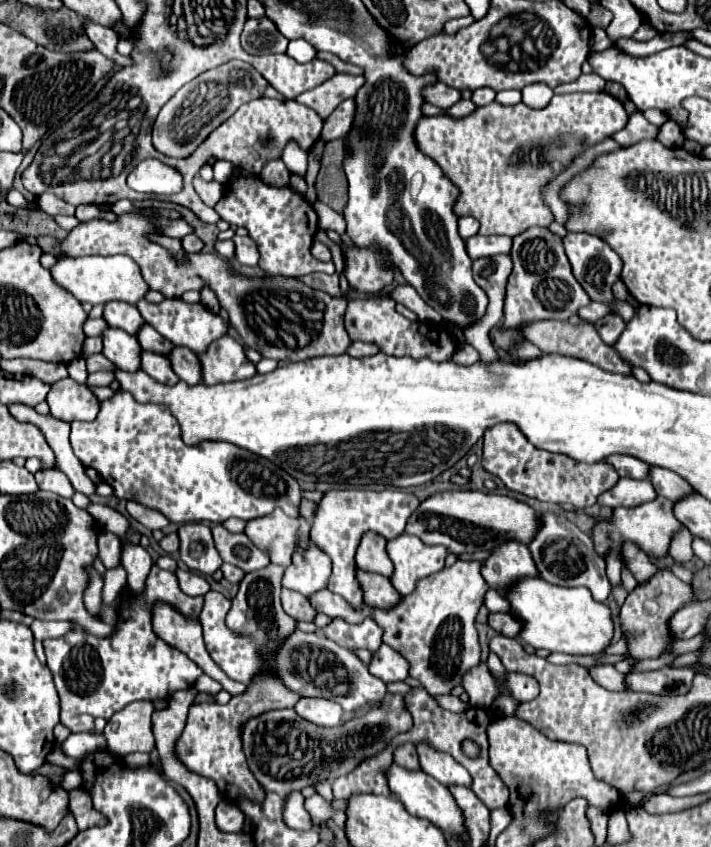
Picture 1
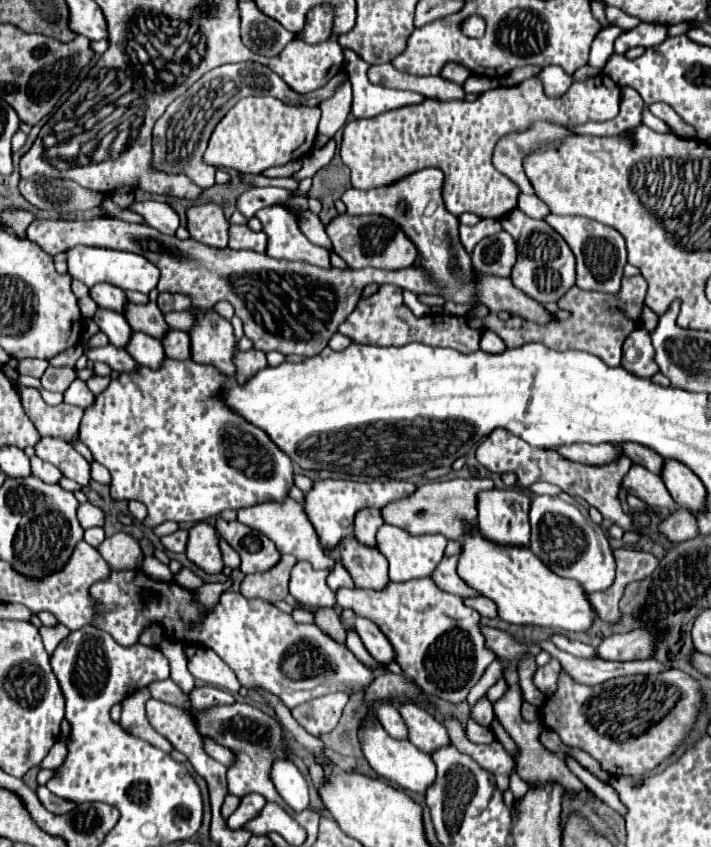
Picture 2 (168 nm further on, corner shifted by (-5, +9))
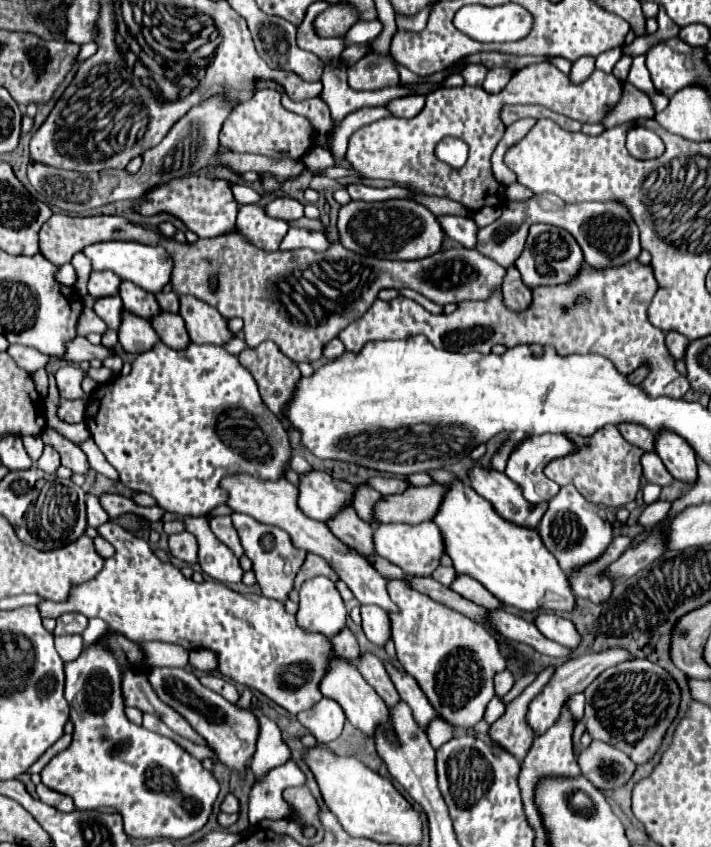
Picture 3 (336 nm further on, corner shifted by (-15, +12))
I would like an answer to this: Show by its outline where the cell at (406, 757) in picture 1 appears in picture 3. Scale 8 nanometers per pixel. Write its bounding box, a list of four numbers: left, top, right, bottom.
[356,652,400,706]

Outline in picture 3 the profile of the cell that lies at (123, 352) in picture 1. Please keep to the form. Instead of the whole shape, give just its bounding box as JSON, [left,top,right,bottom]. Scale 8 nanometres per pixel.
[94,296,124,330]

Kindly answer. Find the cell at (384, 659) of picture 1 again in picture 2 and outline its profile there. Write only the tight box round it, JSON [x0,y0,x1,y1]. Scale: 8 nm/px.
[354,619,394,663]

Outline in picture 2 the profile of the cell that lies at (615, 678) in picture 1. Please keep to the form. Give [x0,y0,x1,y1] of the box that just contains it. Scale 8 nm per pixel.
[552,635,598,659]

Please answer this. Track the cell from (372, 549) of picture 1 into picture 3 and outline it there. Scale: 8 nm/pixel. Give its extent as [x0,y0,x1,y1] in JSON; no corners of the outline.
[352,482,380,524]

